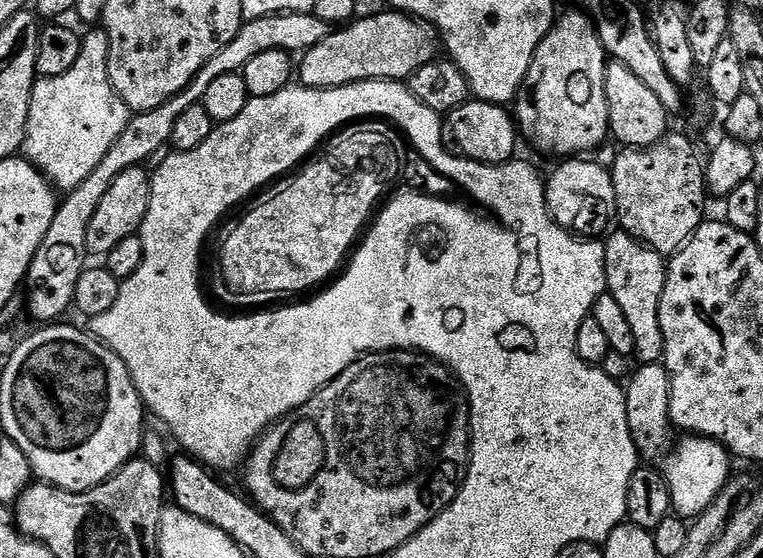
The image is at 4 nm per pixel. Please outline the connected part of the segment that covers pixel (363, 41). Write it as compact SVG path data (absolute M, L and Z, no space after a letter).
M387 11L376 12L362 20L355 19L304 52L296 70L299 83L305 88L337 89L360 80L404 82L414 70L437 59L438 33L431 24L406 12Z

